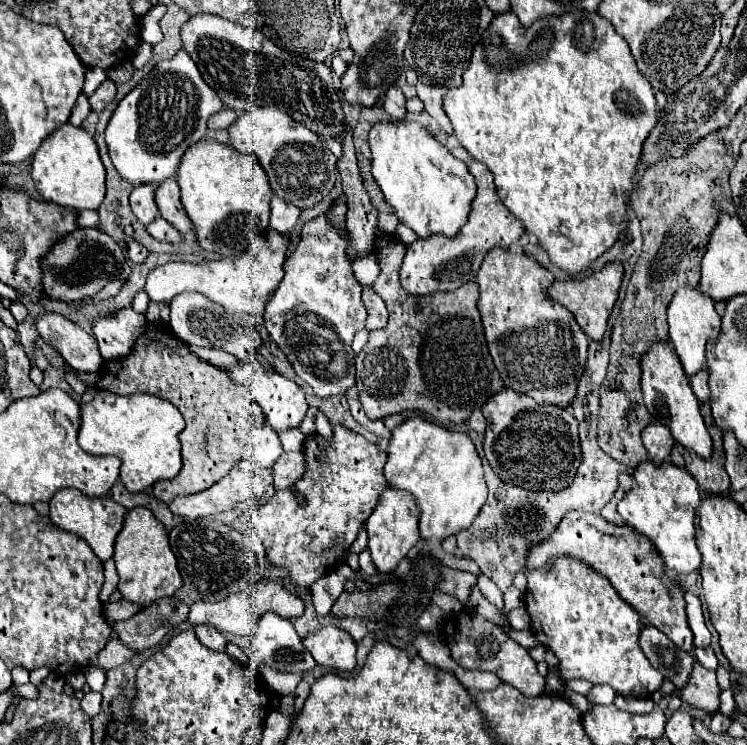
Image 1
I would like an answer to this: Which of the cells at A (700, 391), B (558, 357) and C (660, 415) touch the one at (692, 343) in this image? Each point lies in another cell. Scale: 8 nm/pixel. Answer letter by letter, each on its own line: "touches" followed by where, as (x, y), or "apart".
A: touches (696, 372)
B: apart
C: touches (678, 358)

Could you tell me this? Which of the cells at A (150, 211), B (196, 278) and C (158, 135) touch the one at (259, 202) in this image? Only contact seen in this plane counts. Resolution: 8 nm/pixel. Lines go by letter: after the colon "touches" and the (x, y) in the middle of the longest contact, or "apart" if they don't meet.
A: apart
B: touches (234, 256)
C: touches (183, 155)

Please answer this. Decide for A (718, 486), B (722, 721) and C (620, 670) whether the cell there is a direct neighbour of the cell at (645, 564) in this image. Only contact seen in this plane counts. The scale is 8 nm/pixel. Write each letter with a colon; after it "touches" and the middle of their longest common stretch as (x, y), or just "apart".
A: apart
B: apart
C: touches (595, 572)

